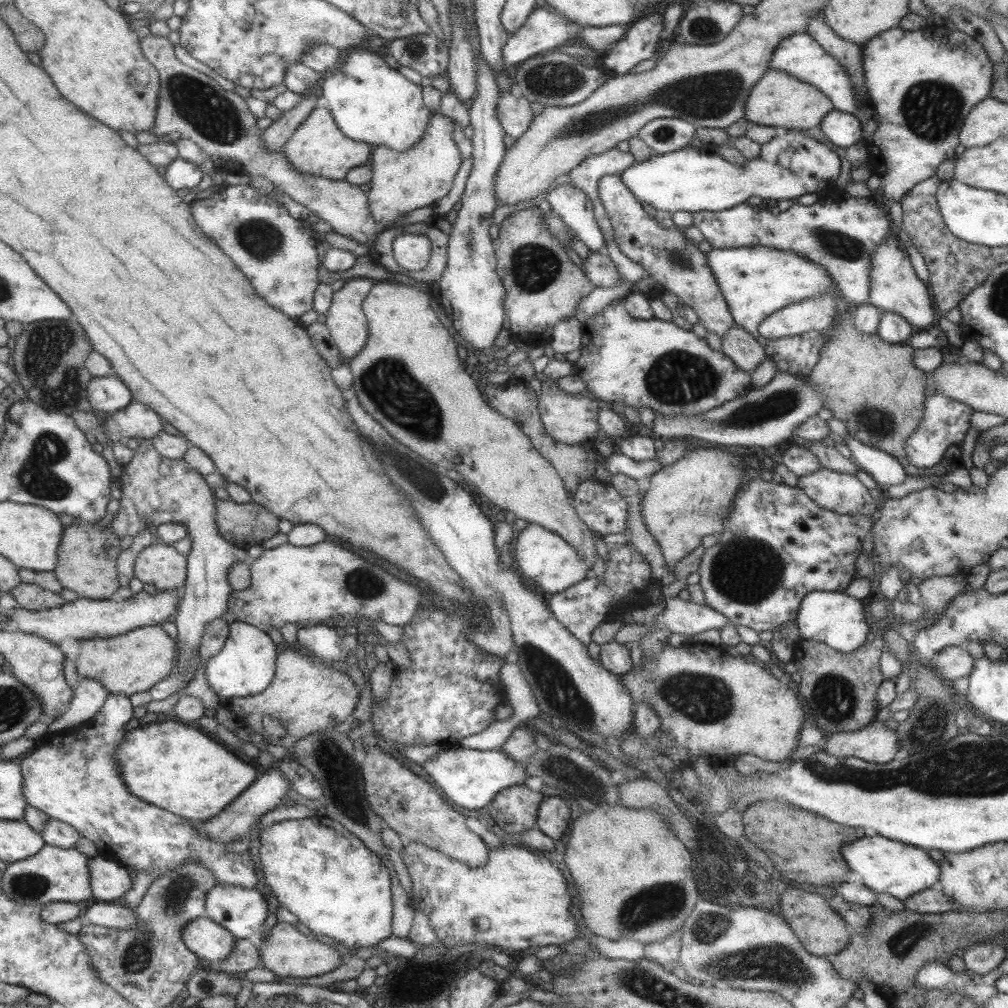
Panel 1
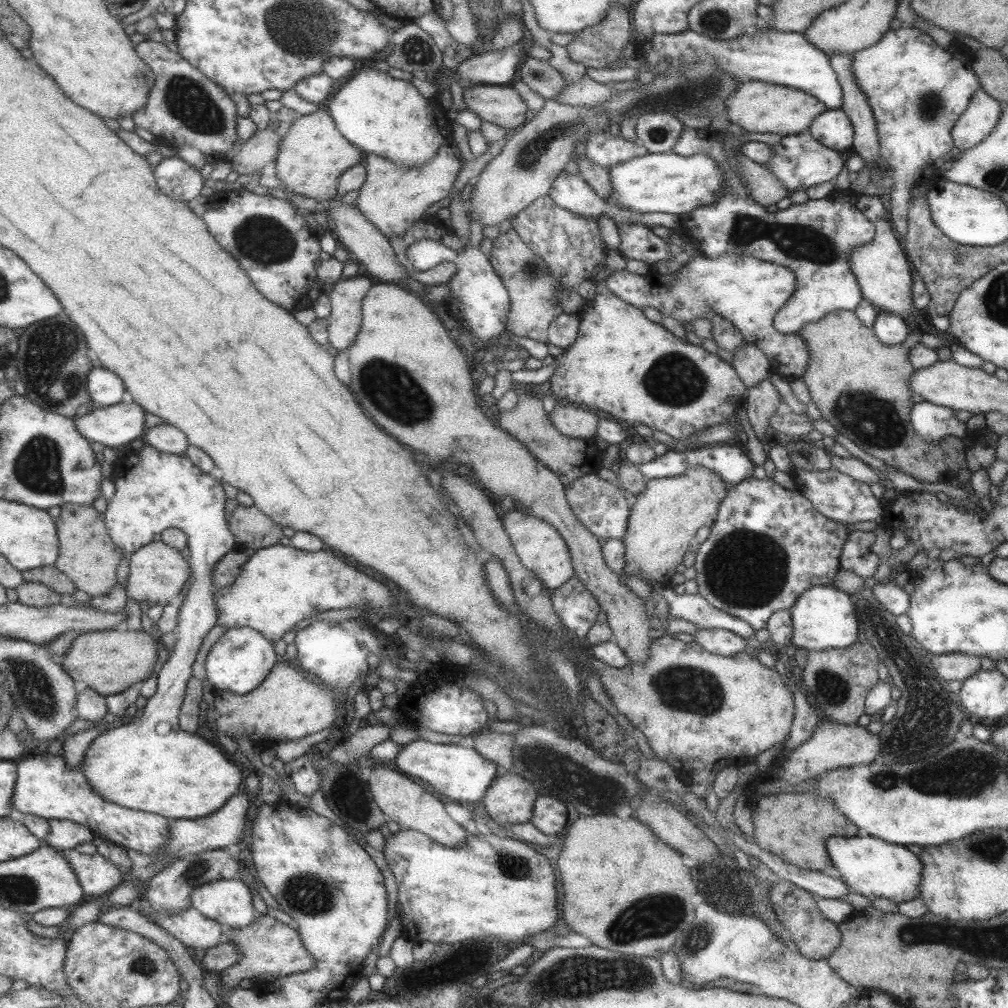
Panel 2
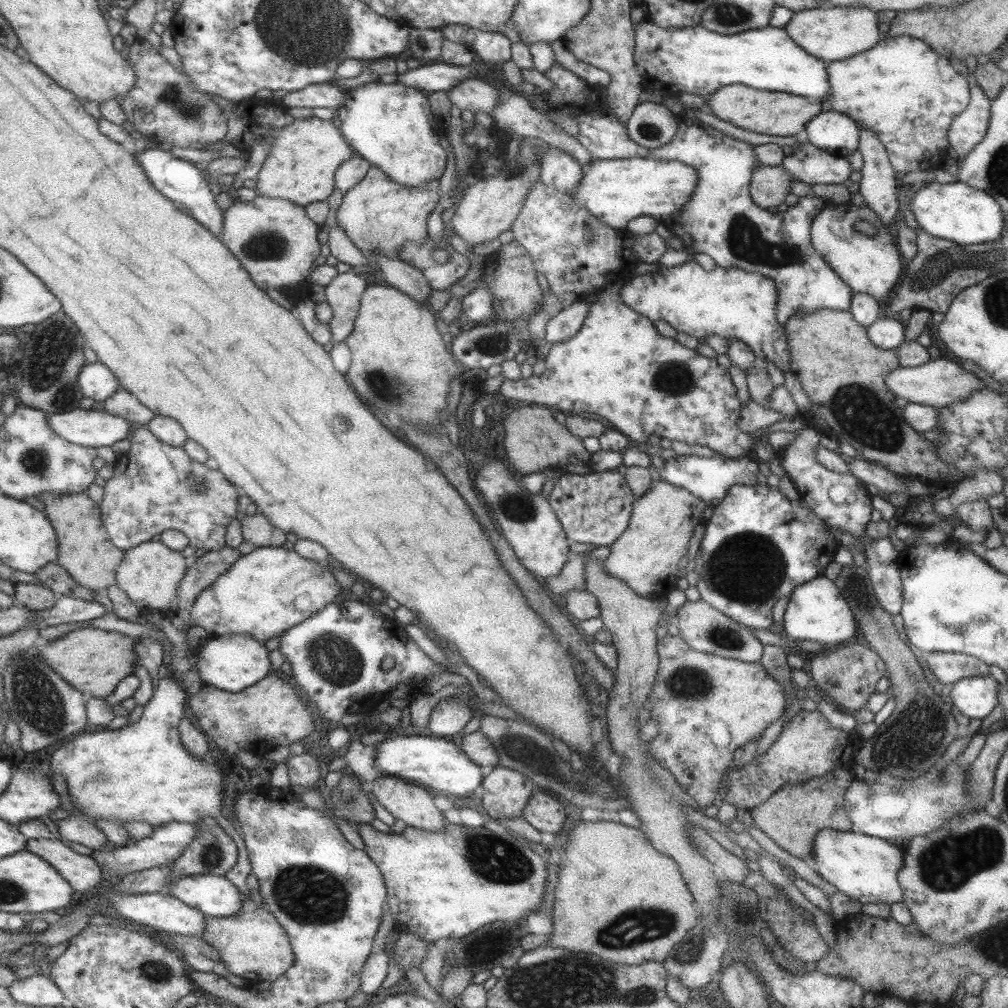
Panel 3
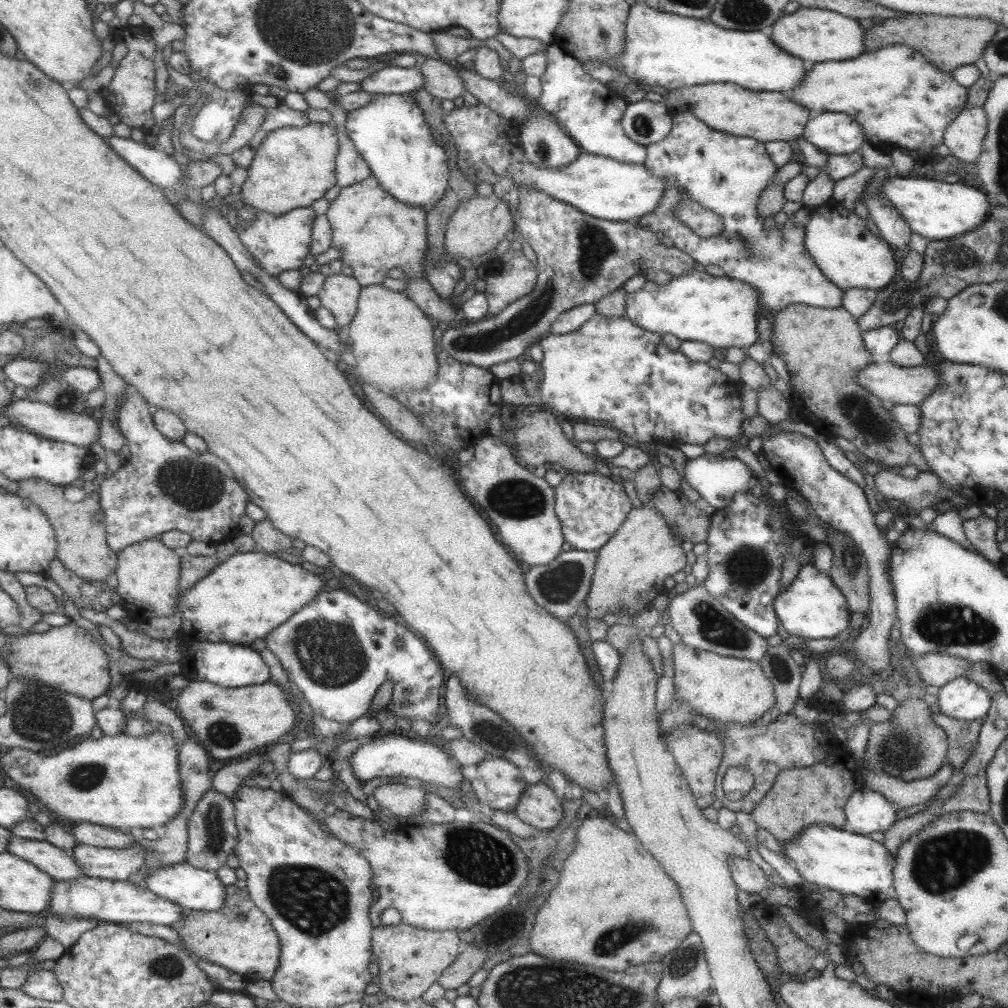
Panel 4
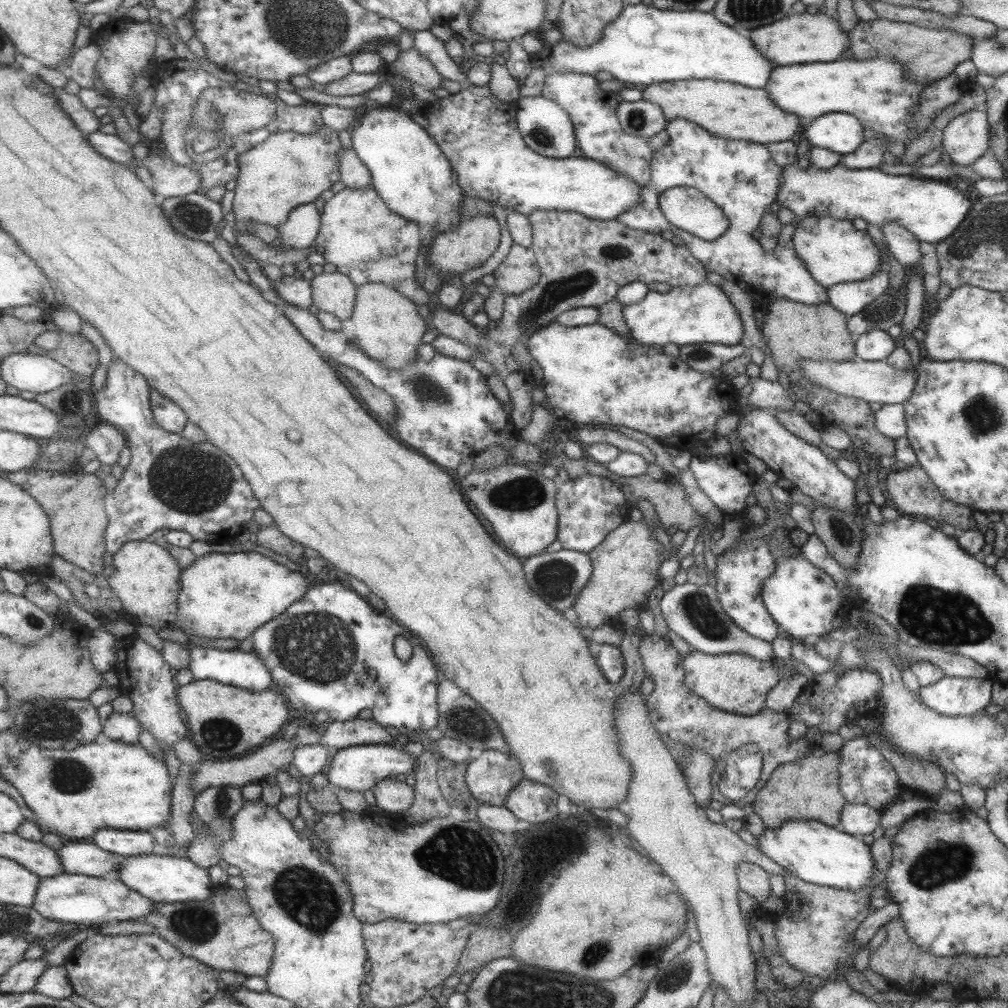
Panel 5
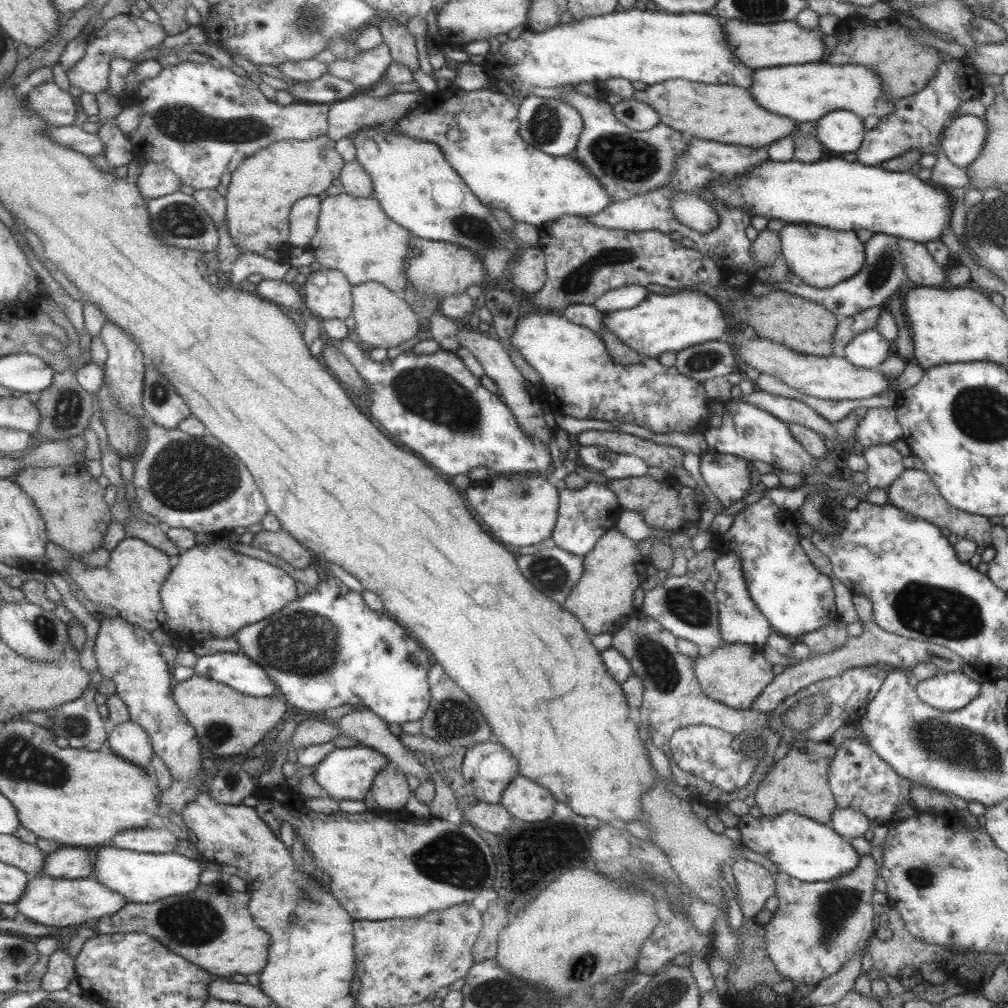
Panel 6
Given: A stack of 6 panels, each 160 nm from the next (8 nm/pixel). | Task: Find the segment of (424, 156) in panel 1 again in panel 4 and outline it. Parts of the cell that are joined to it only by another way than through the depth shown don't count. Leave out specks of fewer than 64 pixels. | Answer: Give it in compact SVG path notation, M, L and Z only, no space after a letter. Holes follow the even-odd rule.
M370 175L361 182L341 188L324 215L332 230L330 248L339 251L339 258L351 268L351 276L366 287L381 285L387 270L401 268L405 278L427 277L422 261L427 249L426 211L399 203L383 191L377 178Z

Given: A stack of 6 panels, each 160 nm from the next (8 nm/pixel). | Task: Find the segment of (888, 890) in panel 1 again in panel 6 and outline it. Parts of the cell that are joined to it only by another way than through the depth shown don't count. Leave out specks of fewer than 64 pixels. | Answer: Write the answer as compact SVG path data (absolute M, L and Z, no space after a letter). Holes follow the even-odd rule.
M785 811L774 817L761 815L752 817L749 813L736 818L735 826L740 834L739 843L749 850L769 859L778 870L806 883L828 881L849 872L858 861L858 854L848 841L824 824Z

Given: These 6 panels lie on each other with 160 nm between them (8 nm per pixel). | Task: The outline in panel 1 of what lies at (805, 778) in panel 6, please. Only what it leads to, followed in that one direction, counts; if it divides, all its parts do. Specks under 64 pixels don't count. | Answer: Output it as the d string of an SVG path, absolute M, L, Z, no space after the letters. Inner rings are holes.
M780 800L747 802L743 807L742 821L747 839L768 856L786 881L797 884L809 882L830 886L843 881L849 867L840 855L840 848L863 836L861 828L847 828Z

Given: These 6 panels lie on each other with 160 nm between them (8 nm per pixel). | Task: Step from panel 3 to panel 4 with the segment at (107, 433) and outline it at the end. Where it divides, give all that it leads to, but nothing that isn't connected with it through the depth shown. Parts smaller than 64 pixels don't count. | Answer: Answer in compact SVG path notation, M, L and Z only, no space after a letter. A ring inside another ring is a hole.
M13 400L1 414L9 419L10 424L15 427L23 428L29 432L35 432L39 436L76 444L77 446L90 447L96 442L100 435L100 424L89 414L70 410L59 410L49 404L33 402L33 400Z

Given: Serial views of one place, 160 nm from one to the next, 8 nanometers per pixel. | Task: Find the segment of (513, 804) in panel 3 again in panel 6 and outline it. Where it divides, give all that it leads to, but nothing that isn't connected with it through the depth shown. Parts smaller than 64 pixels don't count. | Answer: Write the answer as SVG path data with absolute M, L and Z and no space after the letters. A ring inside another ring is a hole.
M481 742L466 749L462 777L477 802L500 803L509 781L518 775L517 759L499 743Z

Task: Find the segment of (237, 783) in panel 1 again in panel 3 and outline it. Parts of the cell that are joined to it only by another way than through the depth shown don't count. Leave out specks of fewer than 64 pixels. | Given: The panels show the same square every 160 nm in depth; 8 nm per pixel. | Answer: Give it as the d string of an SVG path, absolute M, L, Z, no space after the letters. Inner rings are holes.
M135 425L132 432L132 447L128 451L129 467L123 475L113 475L103 486L104 494L99 502L102 516L113 544L128 551L144 542L157 539L157 536L168 530L184 532L190 538L193 548L205 548L216 551L225 547L223 536L227 524L237 514L237 491L233 483L219 472L214 465L201 464L183 447L173 446L159 440L148 425ZM171 672L166 679L158 681L155 697L144 706L144 712L139 721L132 725L121 724L118 730L113 730L112 727L101 732L77 734L54 751L50 760L51 772L62 774L66 780L72 804L77 810L93 818L146 822L157 828L159 825L175 821L196 823L202 819L202 816L212 816L229 836L233 836L233 840L237 840L237 848L241 848L241 860L237 860L237 864L233 864L233 872L225 872L224 877L237 887L240 894L247 897L249 895L245 879L250 873L250 862L244 840L219 812L221 792L223 792L221 770L215 764L207 764L205 757L200 758L189 752L182 740L180 726L188 713L185 714L189 697L177 674Z

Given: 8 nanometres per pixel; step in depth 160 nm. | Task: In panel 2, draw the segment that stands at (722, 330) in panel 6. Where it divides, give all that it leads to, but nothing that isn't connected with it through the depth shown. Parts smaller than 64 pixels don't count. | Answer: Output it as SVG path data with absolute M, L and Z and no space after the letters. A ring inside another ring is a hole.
M698 253L676 273L667 276L655 274L650 280L647 275L636 275L624 268L601 281L607 290L627 304L637 309L656 309L663 317L669 316L681 324L707 319L707 313L713 311L733 324L745 343L765 353L772 374L794 379L804 373L808 361L805 343L796 335L787 336L777 332L772 326L777 310L794 291L793 273L780 264L735 254L709 259Z

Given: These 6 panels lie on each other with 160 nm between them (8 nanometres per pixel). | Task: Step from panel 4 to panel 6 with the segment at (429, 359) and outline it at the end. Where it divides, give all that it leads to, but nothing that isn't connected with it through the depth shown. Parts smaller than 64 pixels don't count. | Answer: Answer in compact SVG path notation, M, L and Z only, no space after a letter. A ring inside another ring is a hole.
M369 281L352 285L352 317L355 321L354 335L359 343L366 348L391 348L399 346L402 342L413 336L424 333L419 319L411 307L403 300L403 296L385 288L377 281Z

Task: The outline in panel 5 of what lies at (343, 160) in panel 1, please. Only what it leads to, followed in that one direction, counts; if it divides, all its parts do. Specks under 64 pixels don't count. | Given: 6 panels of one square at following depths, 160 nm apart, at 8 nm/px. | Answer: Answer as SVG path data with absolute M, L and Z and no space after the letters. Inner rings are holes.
M324 125L311 134L278 132L245 151L239 156L240 172L235 179L231 208L235 225L232 228L254 235L251 222L281 227L293 208L316 203L325 190L340 181L338 164L344 151L338 132Z

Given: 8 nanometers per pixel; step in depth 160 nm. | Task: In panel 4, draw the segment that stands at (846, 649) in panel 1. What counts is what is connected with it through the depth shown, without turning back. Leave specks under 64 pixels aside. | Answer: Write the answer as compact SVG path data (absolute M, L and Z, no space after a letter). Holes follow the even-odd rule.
M811 563L799 567L795 578L786 587L780 586L779 592L773 598L772 607L786 632L803 639L835 637L838 632L845 630L852 614L843 594L829 578L829 573L819 572Z

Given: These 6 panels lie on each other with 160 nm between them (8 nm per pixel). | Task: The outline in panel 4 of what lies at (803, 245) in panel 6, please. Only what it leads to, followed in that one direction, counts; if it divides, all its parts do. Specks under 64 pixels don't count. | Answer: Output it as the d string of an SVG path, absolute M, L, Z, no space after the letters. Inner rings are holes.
M825 206L813 214L804 226L803 245L817 268L831 284L848 288L882 289L898 278L897 254L883 239L877 239L866 228L866 220L859 219L853 210L833 210Z

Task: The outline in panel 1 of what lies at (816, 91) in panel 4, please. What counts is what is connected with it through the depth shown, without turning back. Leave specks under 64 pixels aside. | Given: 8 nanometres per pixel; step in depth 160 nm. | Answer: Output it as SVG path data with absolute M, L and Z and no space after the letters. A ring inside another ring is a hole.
M901 27L888 28L883 32L873 36L862 46L860 55L862 58L862 71L864 74L864 85L866 86L866 94L870 102L873 103L873 108L876 114L877 126L872 132L867 143L868 147L868 160L871 165L871 173L877 177L881 182L881 190L883 191L883 198L889 201L901 201L903 196L907 195L907 192L913 189L915 184L926 180L931 176L935 175L937 166L940 162L945 159L955 158L955 146L960 144L958 141L958 134L967 113L970 111L971 107L974 107L980 100L983 100L988 96L990 91L991 81L992 81L992 62L988 59L986 52L983 50L981 44L977 42L972 36L965 34L955 29L955 31L950 31L944 27L925 27L921 30L904 30Z

